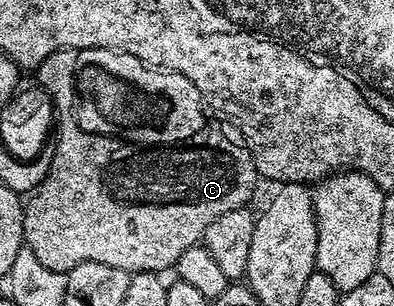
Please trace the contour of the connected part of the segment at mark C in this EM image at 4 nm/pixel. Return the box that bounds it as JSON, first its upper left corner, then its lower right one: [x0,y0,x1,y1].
[23,48,261,274]

